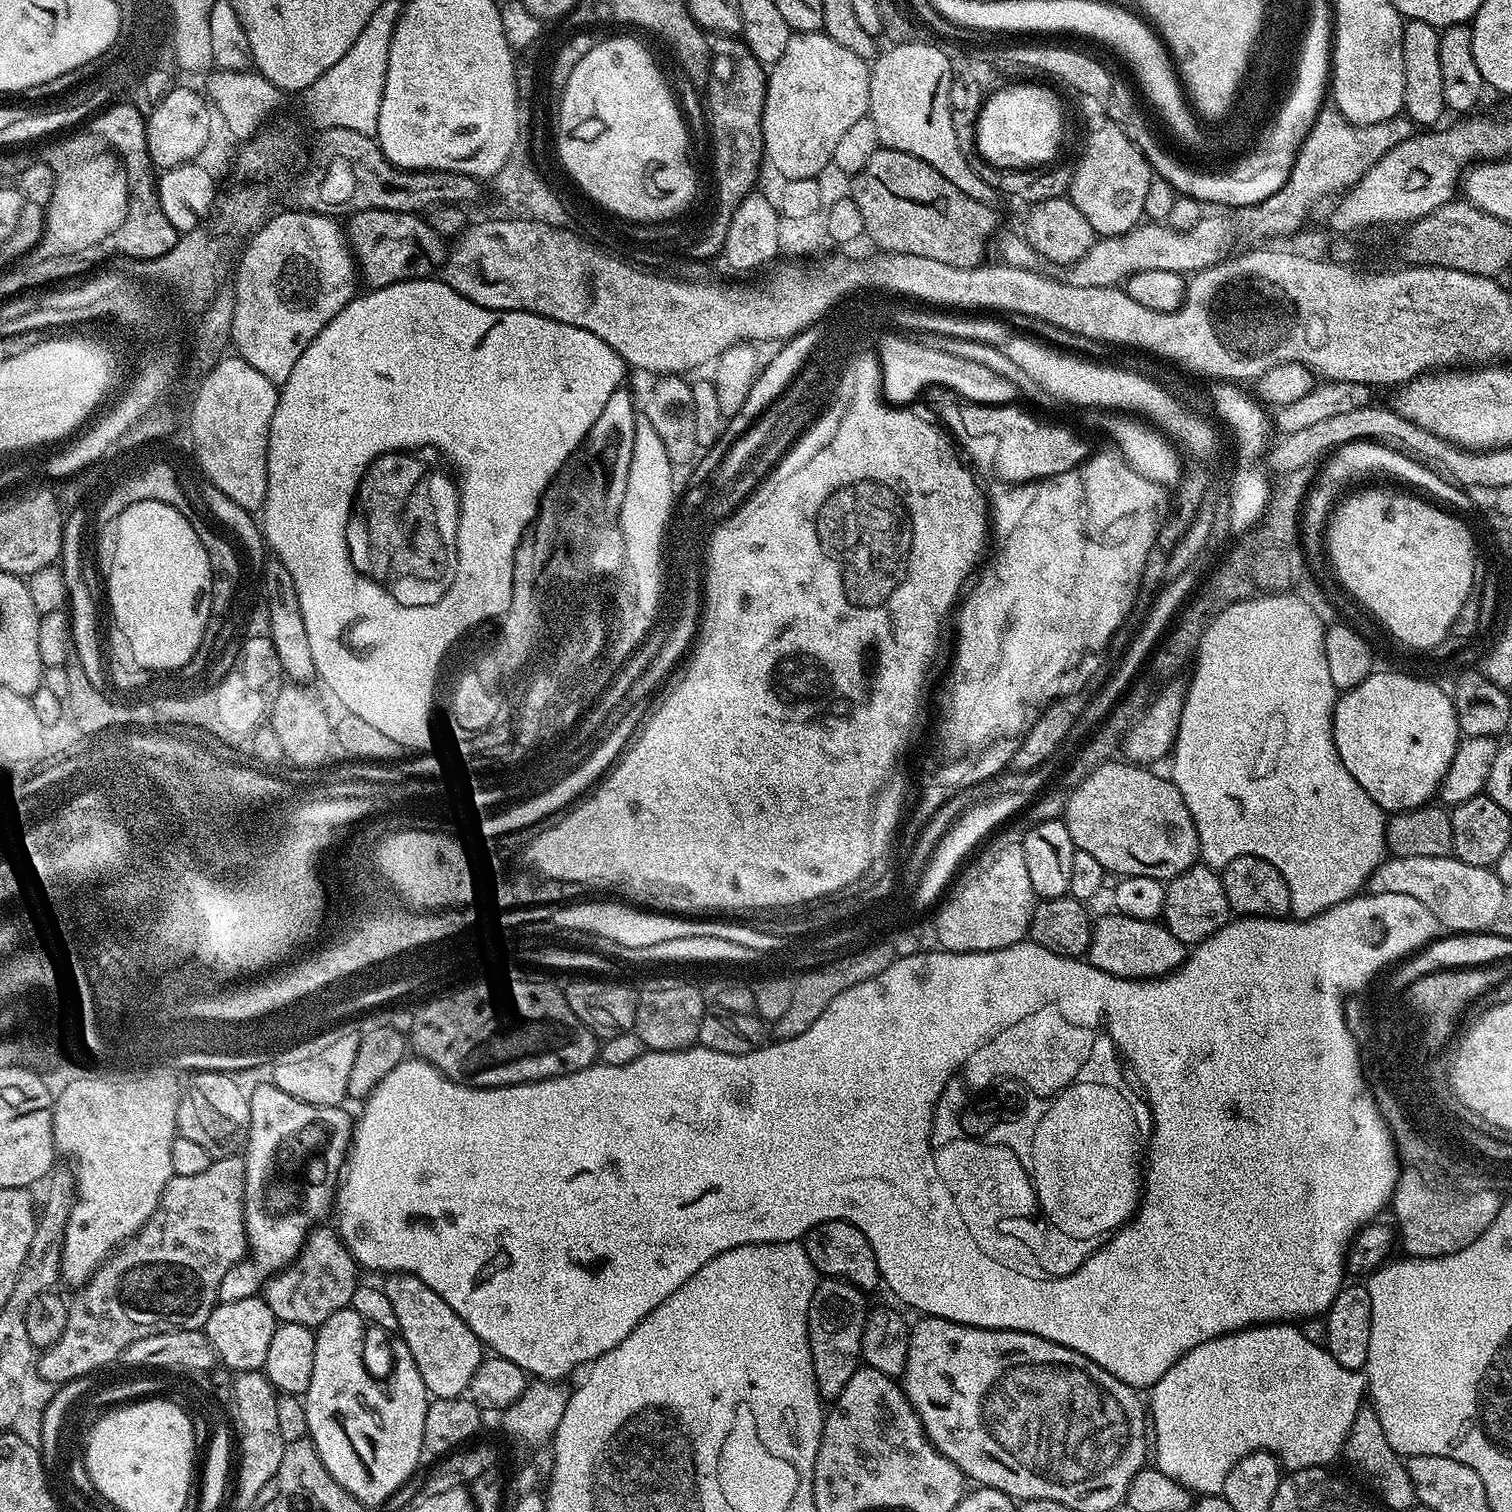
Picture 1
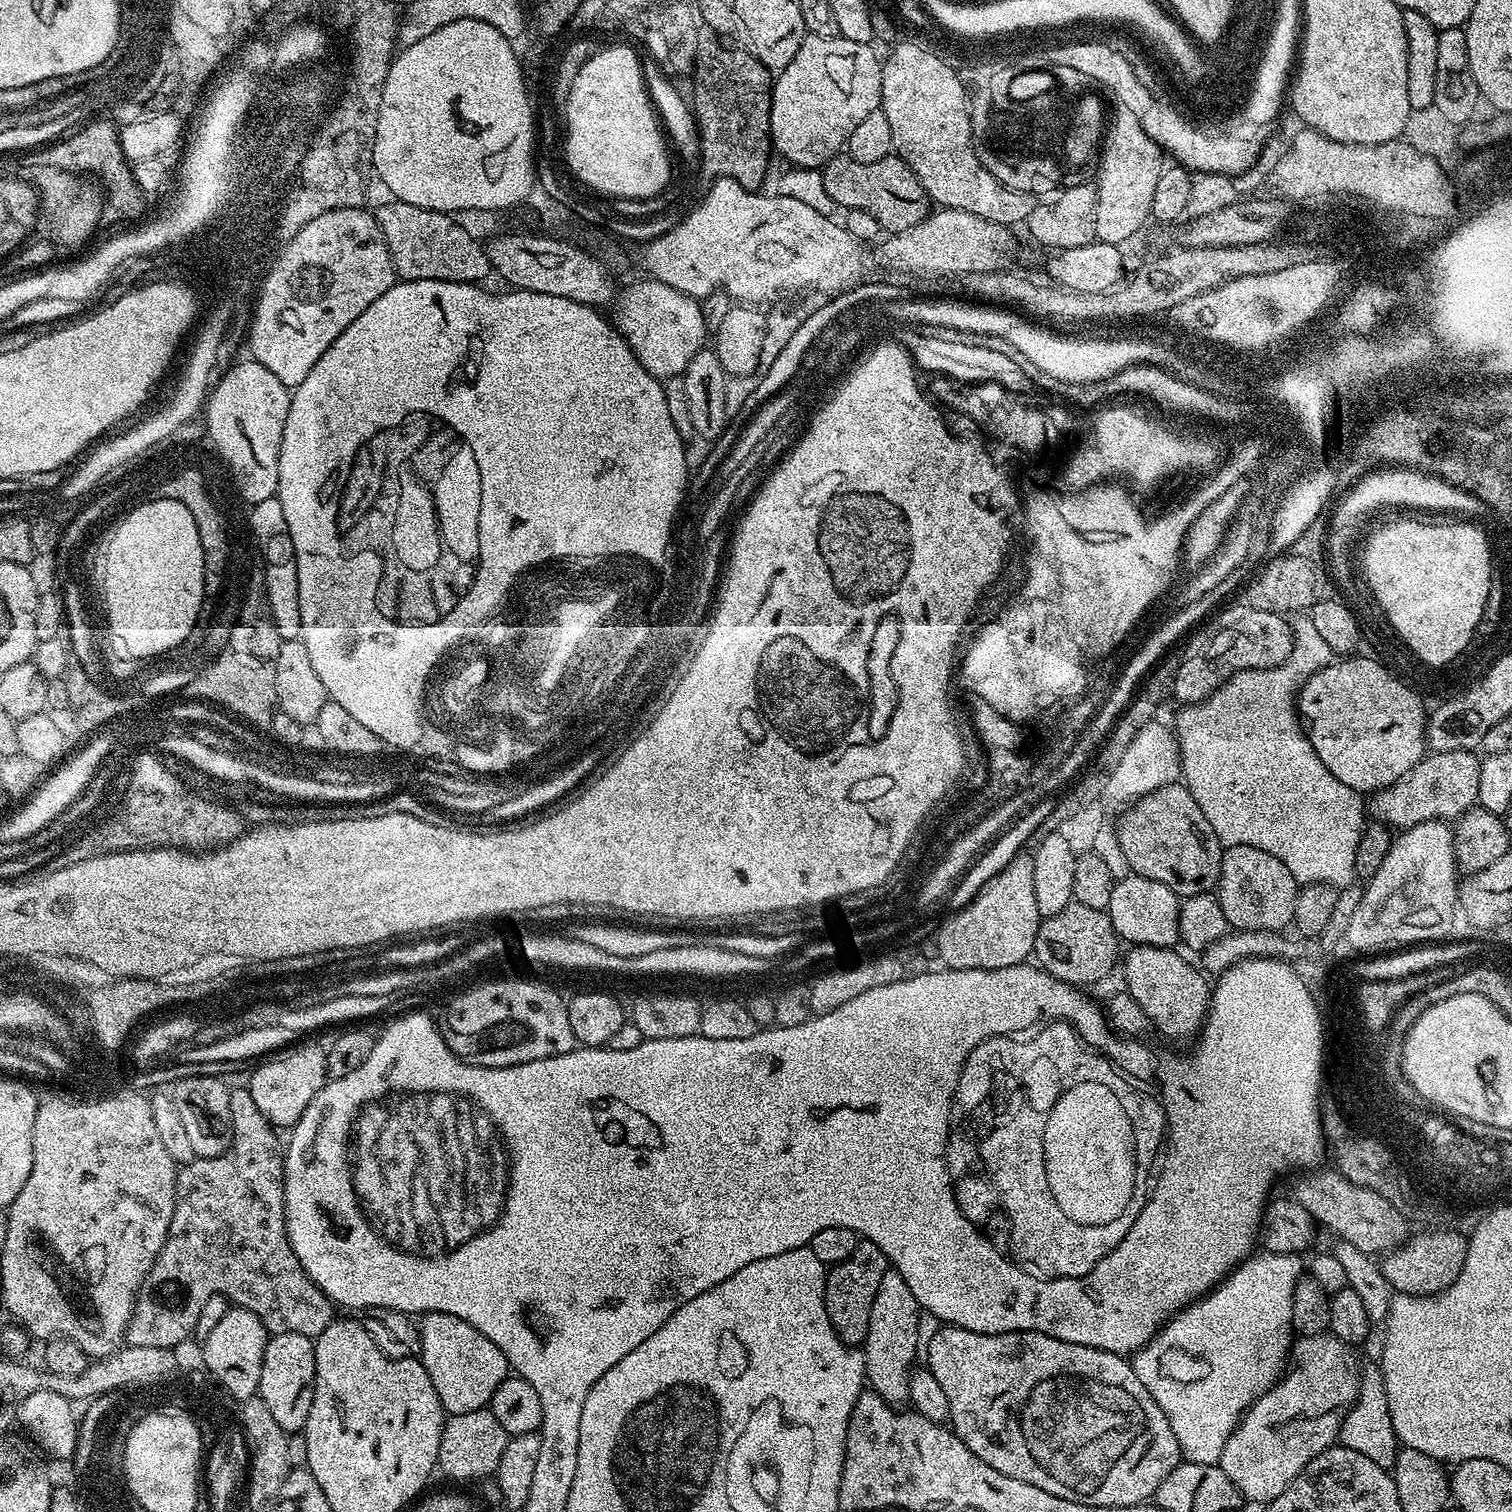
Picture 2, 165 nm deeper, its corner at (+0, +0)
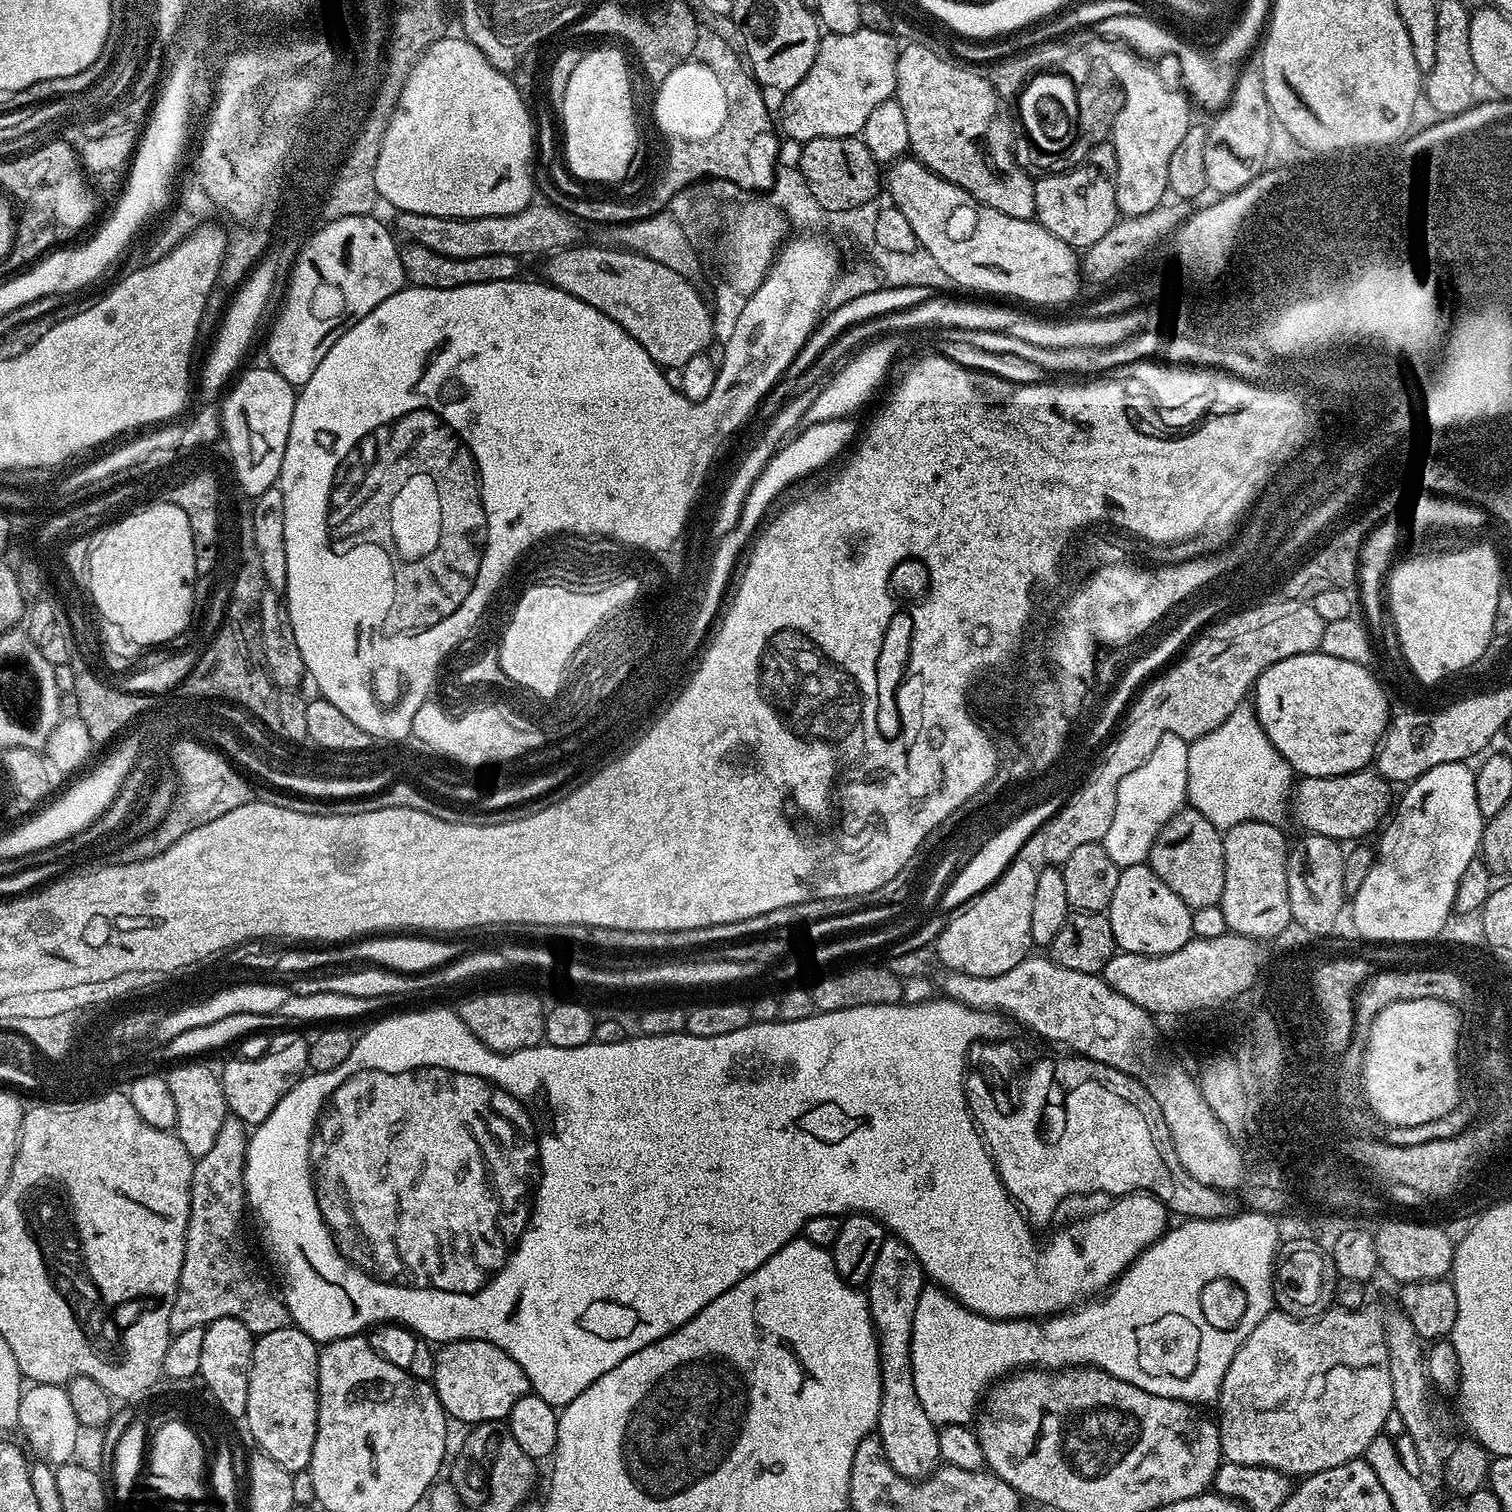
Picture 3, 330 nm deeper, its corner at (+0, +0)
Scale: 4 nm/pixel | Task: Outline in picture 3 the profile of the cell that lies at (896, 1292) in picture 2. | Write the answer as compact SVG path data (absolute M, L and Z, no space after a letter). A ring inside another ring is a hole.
M885 1237L866 1285L868 1305L879 1342L883 1390L876 1434L895 1472L917 1482L931 1476L941 1461L938 1450L939 1429L918 1402L911 1364L914 1314L917 1313L918 1298L925 1286L923 1268L913 1251L900 1239Z

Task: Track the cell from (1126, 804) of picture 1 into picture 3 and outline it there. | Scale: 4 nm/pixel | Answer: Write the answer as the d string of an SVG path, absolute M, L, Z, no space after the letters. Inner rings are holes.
M1185 806L1165 823L1152 847L1150 867L1153 872L1182 898L1182 902L1195 910L1202 906L1219 904L1222 886L1226 886L1224 873L1224 838L1221 829L1191 806Z

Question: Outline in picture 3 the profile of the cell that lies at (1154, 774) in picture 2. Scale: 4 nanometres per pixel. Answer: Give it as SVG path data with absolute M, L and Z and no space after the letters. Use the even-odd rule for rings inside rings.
M1171 732L1164 735L1150 758L1126 774L1116 787L1114 820L1103 838L1104 849L1120 869L1145 863L1165 823L1187 803L1189 743Z

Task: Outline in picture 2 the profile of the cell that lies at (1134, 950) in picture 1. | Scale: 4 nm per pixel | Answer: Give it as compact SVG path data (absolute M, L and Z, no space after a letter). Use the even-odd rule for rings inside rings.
M1145 944L1129 947L1122 956L1123 987L1138 1002L1149 1021L1160 1027L1162 1035L1195 1037L1210 1007L1210 980L1197 965L1196 969L1176 951L1175 947L1159 948Z

